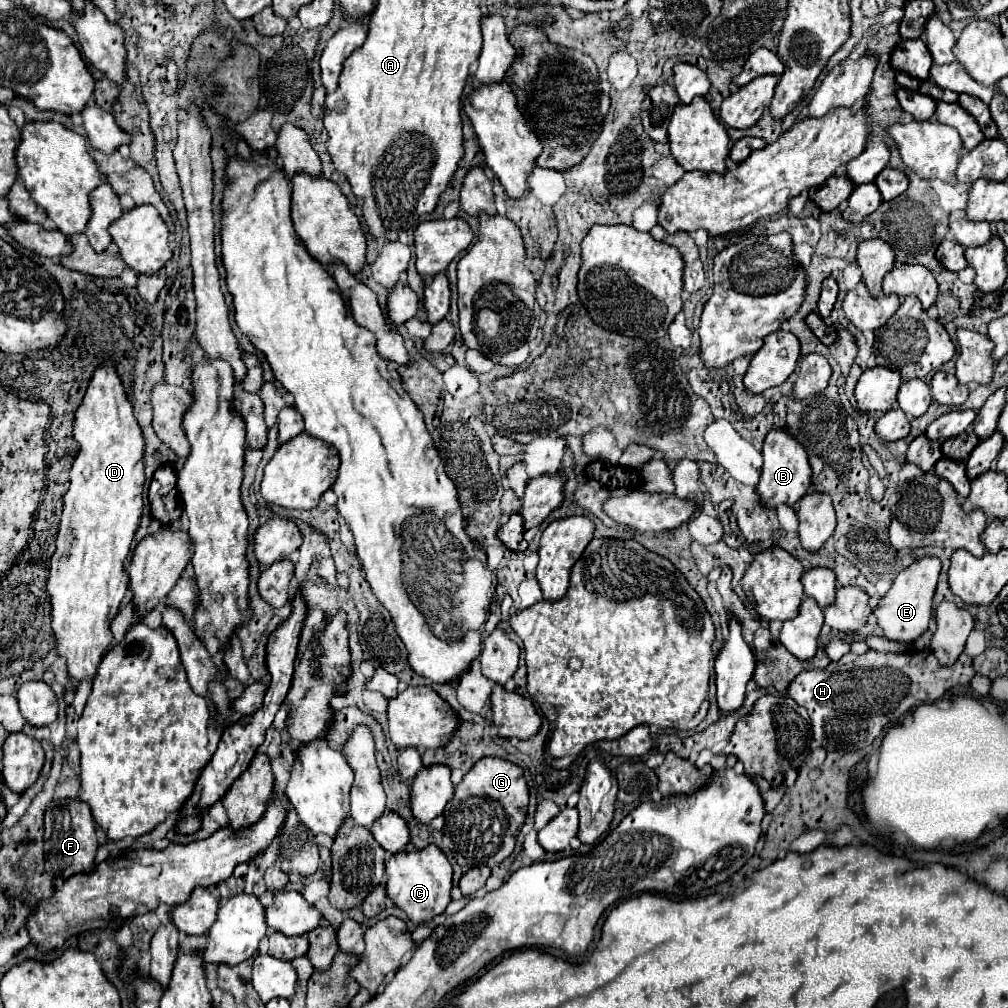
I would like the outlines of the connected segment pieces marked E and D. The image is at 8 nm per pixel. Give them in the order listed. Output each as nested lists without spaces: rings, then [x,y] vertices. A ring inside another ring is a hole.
[[[937,558],[915,560],[909,568],[899,572],[891,590],[881,598],[881,602],[873,610],[873,614],[877,616],[877,622],[883,628],[887,640],[913,644],[919,636],[923,636],[927,632],[939,572],[941,572],[941,562]]]
[[[103,360],[93,378],[89,380],[85,398],[75,412],[73,422],[73,438],[79,444],[79,454],[69,472],[69,490],[63,498],[63,514],[61,526],[57,534],[57,548],[51,556],[49,578],[47,578],[47,594],[51,598],[51,630],[55,636],[55,650],[59,658],[67,662],[67,674],[77,684],[83,680],[95,678],[97,666],[113,642],[111,620],[115,618],[119,604],[127,592],[127,574],[123,572],[123,562],[129,554],[131,540],[139,528],[141,508],[143,508],[143,484],[145,484],[145,438],[141,426],[137,422],[133,404],[129,394],[115,370],[111,360]]]

